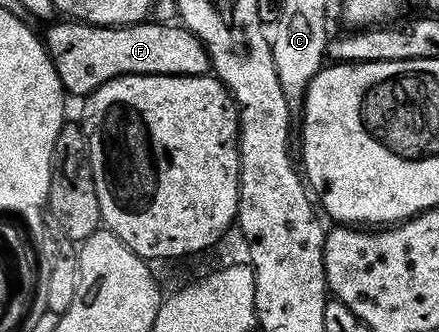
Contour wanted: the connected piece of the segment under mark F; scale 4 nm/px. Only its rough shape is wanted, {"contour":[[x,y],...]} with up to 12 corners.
{"contour":[[70,20],[70,94],[123,75],[210,72],[180,23]]}

